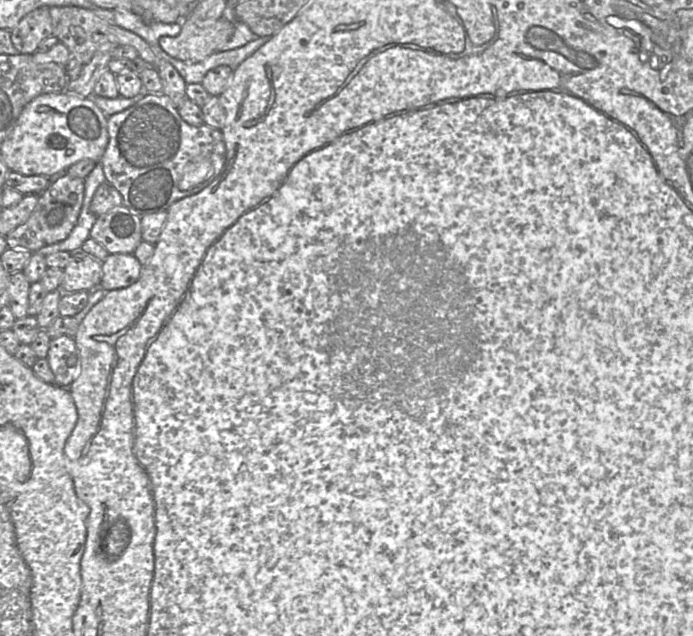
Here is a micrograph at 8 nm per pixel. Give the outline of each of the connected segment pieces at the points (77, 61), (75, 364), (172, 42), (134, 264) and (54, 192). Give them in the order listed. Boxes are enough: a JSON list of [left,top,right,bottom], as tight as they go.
[[49,7,165,94],[47,336,80,388],[159,16,237,63],[98,254,143,291],[5,173,85,251]]

